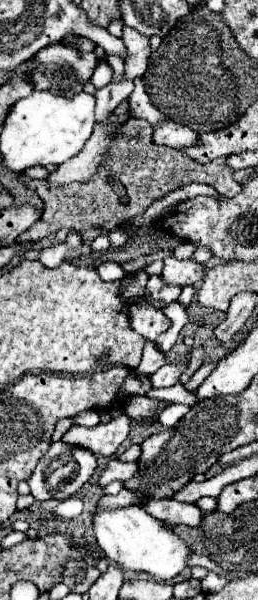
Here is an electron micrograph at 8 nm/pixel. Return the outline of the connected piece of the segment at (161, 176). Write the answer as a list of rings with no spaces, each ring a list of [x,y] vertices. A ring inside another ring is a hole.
[[[129,118],[121,126],[121,136],[117,136],[117,140],[109,144],[109,156],[105,156],[105,164],[97,168],[97,176],[93,176],[93,180],[89,182],[49,188],[47,180],[31,180],[25,174],[19,174],[17,178],[27,188],[33,188],[33,192],[37,192],[37,196],[43,200],[45,212],[39,222],[35,222],[29,230],[17,237],[17,241],[41,240],[61,228],[75,228],[77,232],[91,228],[101,228],[107,232],[117,230],[129,224],[133,218],[139,218],[155,200],[161,200],[167,192],[193,182],[209,184],[227,198],[233,198],[241,190],[239,182],[233,180],[233,172],[225,166],[225,158],[213,160],[209,164],[199,164],[187,158],[181,150],[157,146],[153,144],[153,128],[149,124],[143,126],[143,122],[145,120],[141,118]]]

